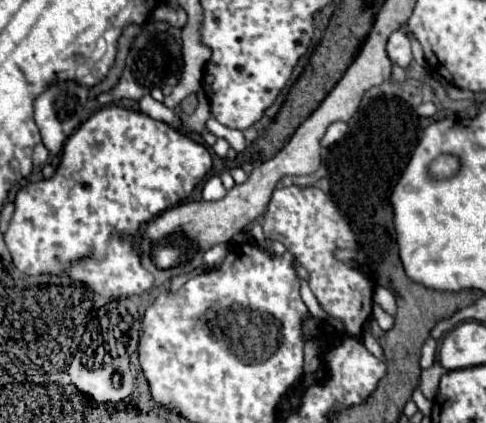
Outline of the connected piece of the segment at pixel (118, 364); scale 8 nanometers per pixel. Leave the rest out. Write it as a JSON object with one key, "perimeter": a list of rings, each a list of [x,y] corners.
{"perimeter":[[[119,347],[113,349],[115,349],[113,353],[105,353],[101,365],[97,365],[97,361],[71,361],[69,365],[69,375],[73,385],[83,393],[91,395],[95,403],[119,403],[125,397],[129,397],[129,393],[133,391],[135,377],[129,371],[129,353],[119,351]]]}

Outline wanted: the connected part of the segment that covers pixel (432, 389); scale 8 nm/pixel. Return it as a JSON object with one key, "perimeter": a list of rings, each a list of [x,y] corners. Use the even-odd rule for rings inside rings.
{"perimeter":[[[435,363],[433,367],[429,367],[429,369],[425,369],[425,371],[421,373],[419,389],[423,391],[423,395],[425,395],[427,399],[433,399],[433,397],[437,395],[437,391],[439,391],[439,379],[441,379],[441,375],[445,375],[445,373],[447,373],[447,369],[441,367],[439,363]]]}

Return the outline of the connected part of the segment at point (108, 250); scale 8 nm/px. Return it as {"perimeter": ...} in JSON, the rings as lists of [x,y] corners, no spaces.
{"perimeter":[[[119,107],[101,109],[65,141],[55,175],[47,181],[29,183],[17,193],[15,213],[5,231],[5,243],[13,257],[13,265],[27,275],[53,273],[73,277],[107,299],[141,295],[151,287],[151,273],[141,265],[137,253],[121,235],[139,235],[139,229],[143,229],[147,221],[179,205],[191,195],[195,185],[203,181],[209,169],[209,151],[167,123],[155,121],[139,111],[125,111]]]}

